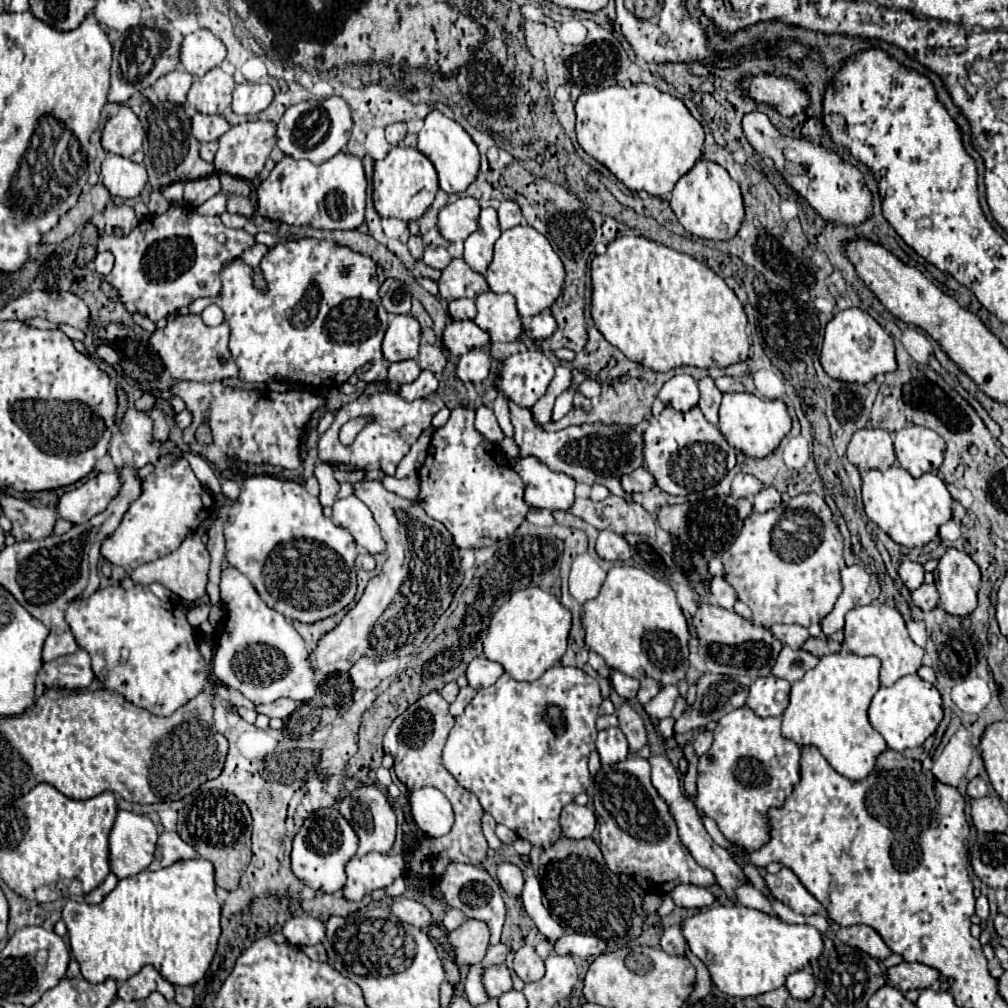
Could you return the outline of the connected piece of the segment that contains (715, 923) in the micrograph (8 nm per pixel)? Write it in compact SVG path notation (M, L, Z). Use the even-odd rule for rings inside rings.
M740 904L712 906L684 918L682 936L690 950L706 964L714 986L736 998L754 998L780 988L792 970L804 968L822 952L822 938L814 926L788 924L762 910Z

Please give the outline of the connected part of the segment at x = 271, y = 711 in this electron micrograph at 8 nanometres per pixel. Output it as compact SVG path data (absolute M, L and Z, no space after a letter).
M278 698L276 702L256 706L256 712L258 714L266 714L268 718L282 718L282 720L286 720L296 708L298 708L298 704L294 700L290 700L290 698Z

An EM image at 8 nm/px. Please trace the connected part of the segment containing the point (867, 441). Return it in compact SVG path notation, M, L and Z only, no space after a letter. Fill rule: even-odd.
M862 428L856 430L848 450L846 450L848 460L860 470L860 474L868 472L870 468L886 470L894 464L894 448L892 448L892 438L888 430L882 428Z

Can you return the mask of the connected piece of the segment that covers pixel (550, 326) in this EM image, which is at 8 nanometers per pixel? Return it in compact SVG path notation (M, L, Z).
M546 308L544 312L528 318L528 320L524 322L524 332L526 332L526 336L530 336L532 340L548 338L548 336L554 334L554 330L556 330L556 320L554 320L554 316L550 314L548 308Z

